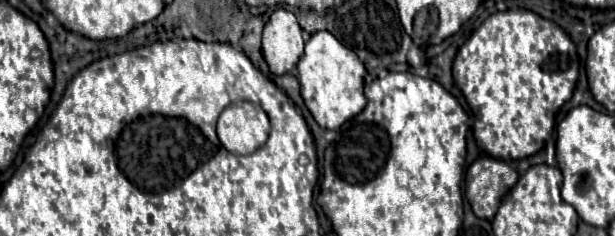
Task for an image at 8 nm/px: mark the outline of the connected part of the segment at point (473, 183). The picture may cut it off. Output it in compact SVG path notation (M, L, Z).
M492 157L476 159L466 171L466 199L476 217L492 219L502 197L516 185L518 173L504 161Z

